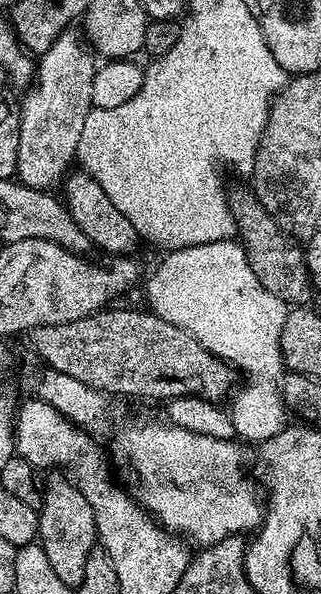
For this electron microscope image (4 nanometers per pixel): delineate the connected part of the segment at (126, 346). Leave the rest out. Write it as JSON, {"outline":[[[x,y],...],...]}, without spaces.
{"outline":[[[107,307],[93,317],[85,317],[67,325],[49,325],[33,330],[28,340],[34,344],[42,360],[39,362],[64,375],[72,375],[72,379],[80,379],[80,383],[88,383],[88,387],[107,395],[119,393],[122,397],[147,397],[150,401],[165,403],[190,397],[199,397],[202,403],[222,403],[226,396],[225,401],[231,396],[235,388],[235,370],[207,351],[195,337],[188,335],[185,327],[168,319],[160,319],[149,311],[141,313],[138,309],[114,308],[118,307]]]}

